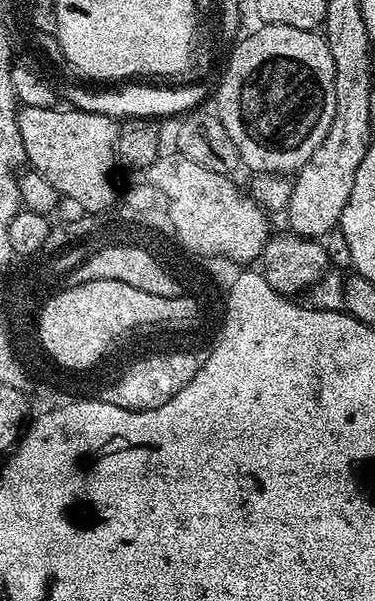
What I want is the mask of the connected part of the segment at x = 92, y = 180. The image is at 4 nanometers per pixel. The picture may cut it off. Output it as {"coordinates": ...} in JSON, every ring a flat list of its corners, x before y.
{"coordinates":[[23,107,19,109,19,130,21,131,21,143,25,147,25,155,27,156,26,164,30,166,34,172,41,174,45,179,49,179,49,183,53,183,53,187,64,198,67,197,71,201,76,201,83,209,88,209,88,214,103,215,107,208,115,201,115,185,111,182,111,168,117,165,117,146,119,144,119,135,121,125,114,117,107,117,105,114,87,113,85,110,76,109,74,107,66,107,67,109,59,109,60,107]]}

